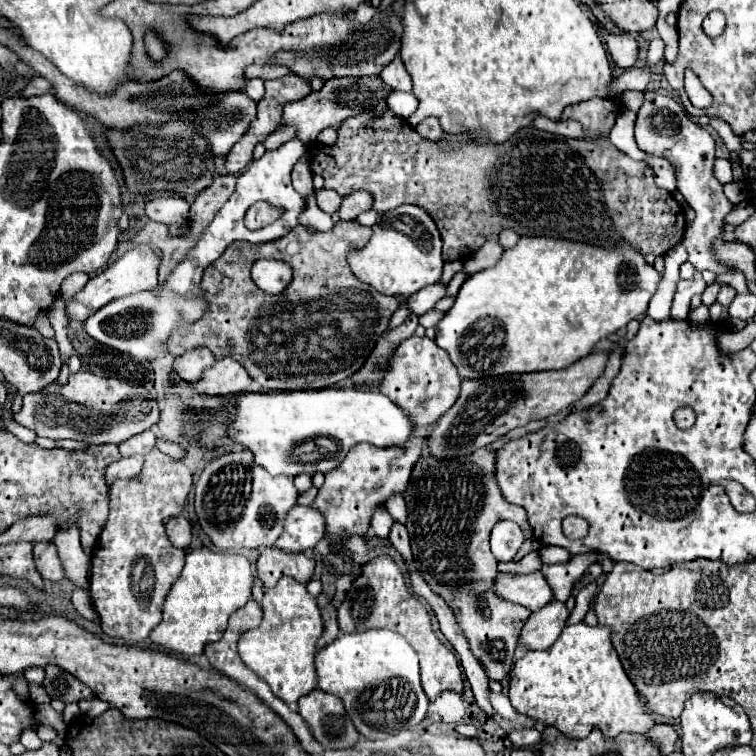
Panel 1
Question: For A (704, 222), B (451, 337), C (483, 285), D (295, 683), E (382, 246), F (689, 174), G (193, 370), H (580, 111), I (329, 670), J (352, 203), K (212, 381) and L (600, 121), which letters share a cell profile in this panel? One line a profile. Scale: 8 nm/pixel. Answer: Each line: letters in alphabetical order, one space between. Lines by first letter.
A F
B C
D
E
G
H L
I
J
K

